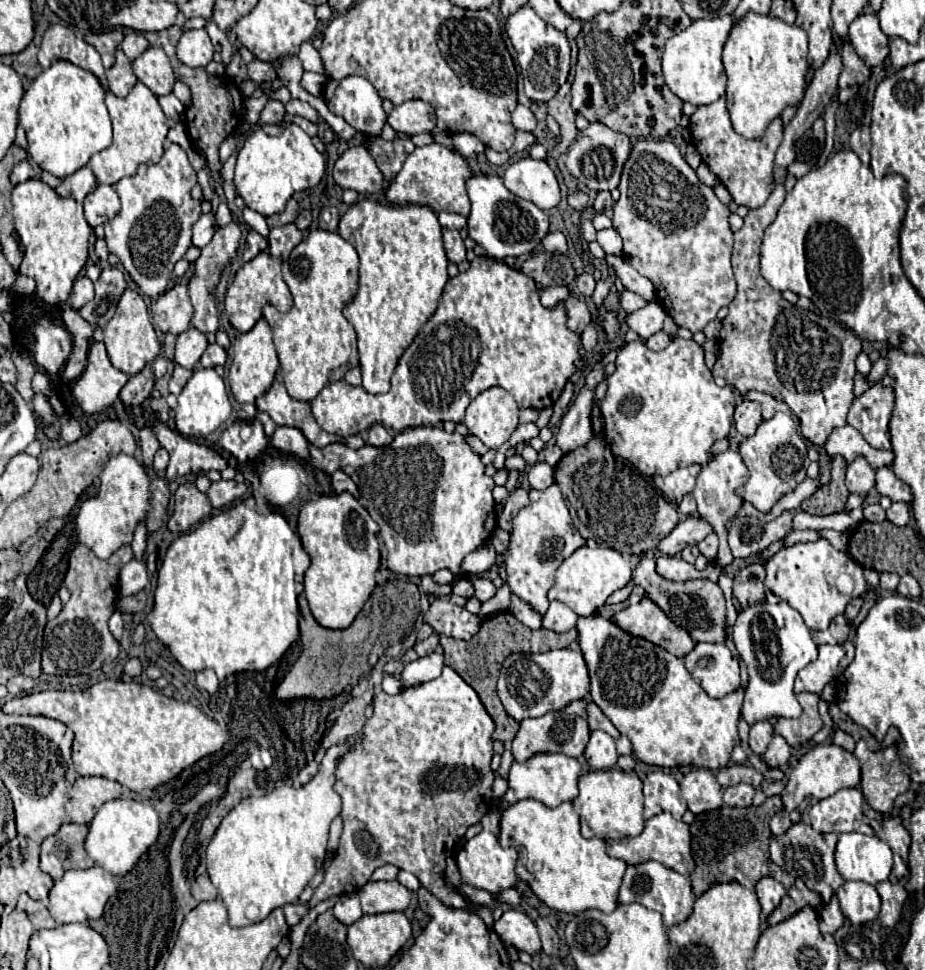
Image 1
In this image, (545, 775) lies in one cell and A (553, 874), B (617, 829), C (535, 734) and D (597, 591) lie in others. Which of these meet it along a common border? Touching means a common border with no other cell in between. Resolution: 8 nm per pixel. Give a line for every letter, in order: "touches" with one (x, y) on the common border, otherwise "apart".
A: touches (537, 801)
B: touches (577, 786)
C: touches (548, 752)
D: apart

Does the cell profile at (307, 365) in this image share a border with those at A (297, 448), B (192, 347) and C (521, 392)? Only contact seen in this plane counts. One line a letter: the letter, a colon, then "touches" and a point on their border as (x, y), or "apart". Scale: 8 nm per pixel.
A: apart
B: apart
C: touches (320, 391)

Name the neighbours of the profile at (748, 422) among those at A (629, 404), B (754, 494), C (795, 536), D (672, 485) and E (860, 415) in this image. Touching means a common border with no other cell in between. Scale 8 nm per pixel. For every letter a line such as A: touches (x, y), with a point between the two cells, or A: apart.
A: touches (733, 414)
B: touches (755, 430)
C: apart
D: apart
E: apart

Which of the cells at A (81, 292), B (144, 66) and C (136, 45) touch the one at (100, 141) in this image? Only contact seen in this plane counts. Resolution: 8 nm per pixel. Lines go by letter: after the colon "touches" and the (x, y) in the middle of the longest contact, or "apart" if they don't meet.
A: apart
B: apart
C: apart

